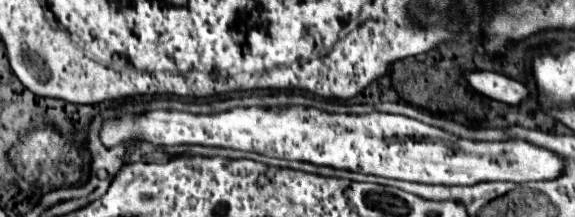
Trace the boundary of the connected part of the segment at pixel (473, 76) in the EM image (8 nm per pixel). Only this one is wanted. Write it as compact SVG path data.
M474 71L474 73L466 73L464 77L478 93L482 93L494 101L502 101L506 105L520 105L528 97L528 89L524 83L504 77L500 73Z

